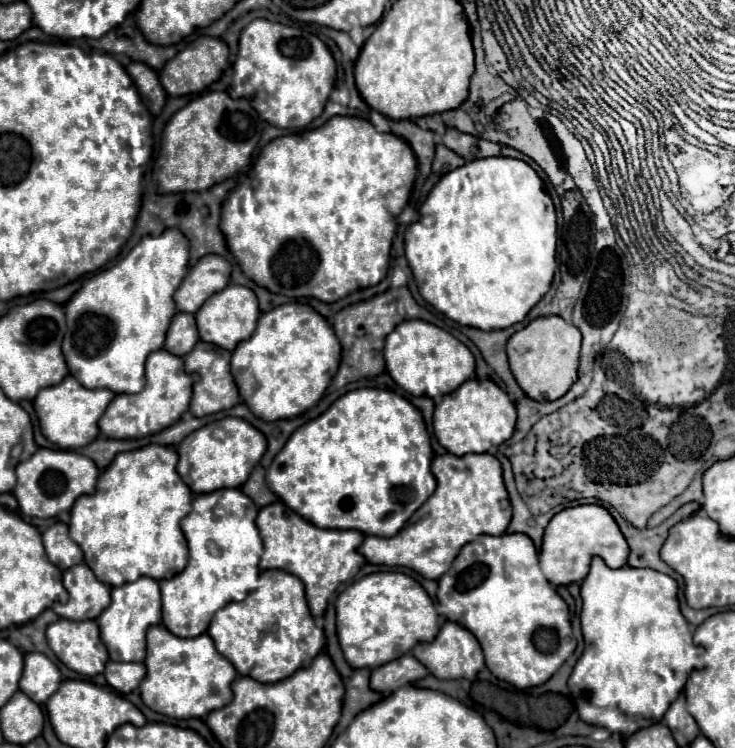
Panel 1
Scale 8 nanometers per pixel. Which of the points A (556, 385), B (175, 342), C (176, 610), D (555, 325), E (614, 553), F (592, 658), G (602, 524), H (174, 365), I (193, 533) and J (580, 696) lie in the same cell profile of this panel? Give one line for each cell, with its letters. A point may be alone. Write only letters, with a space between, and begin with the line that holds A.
A D
B
C I
E G
F J
H

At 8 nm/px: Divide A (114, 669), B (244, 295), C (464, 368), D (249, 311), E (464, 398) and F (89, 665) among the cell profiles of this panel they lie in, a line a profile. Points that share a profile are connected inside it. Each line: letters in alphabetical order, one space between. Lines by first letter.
A
B D
C
E
F

